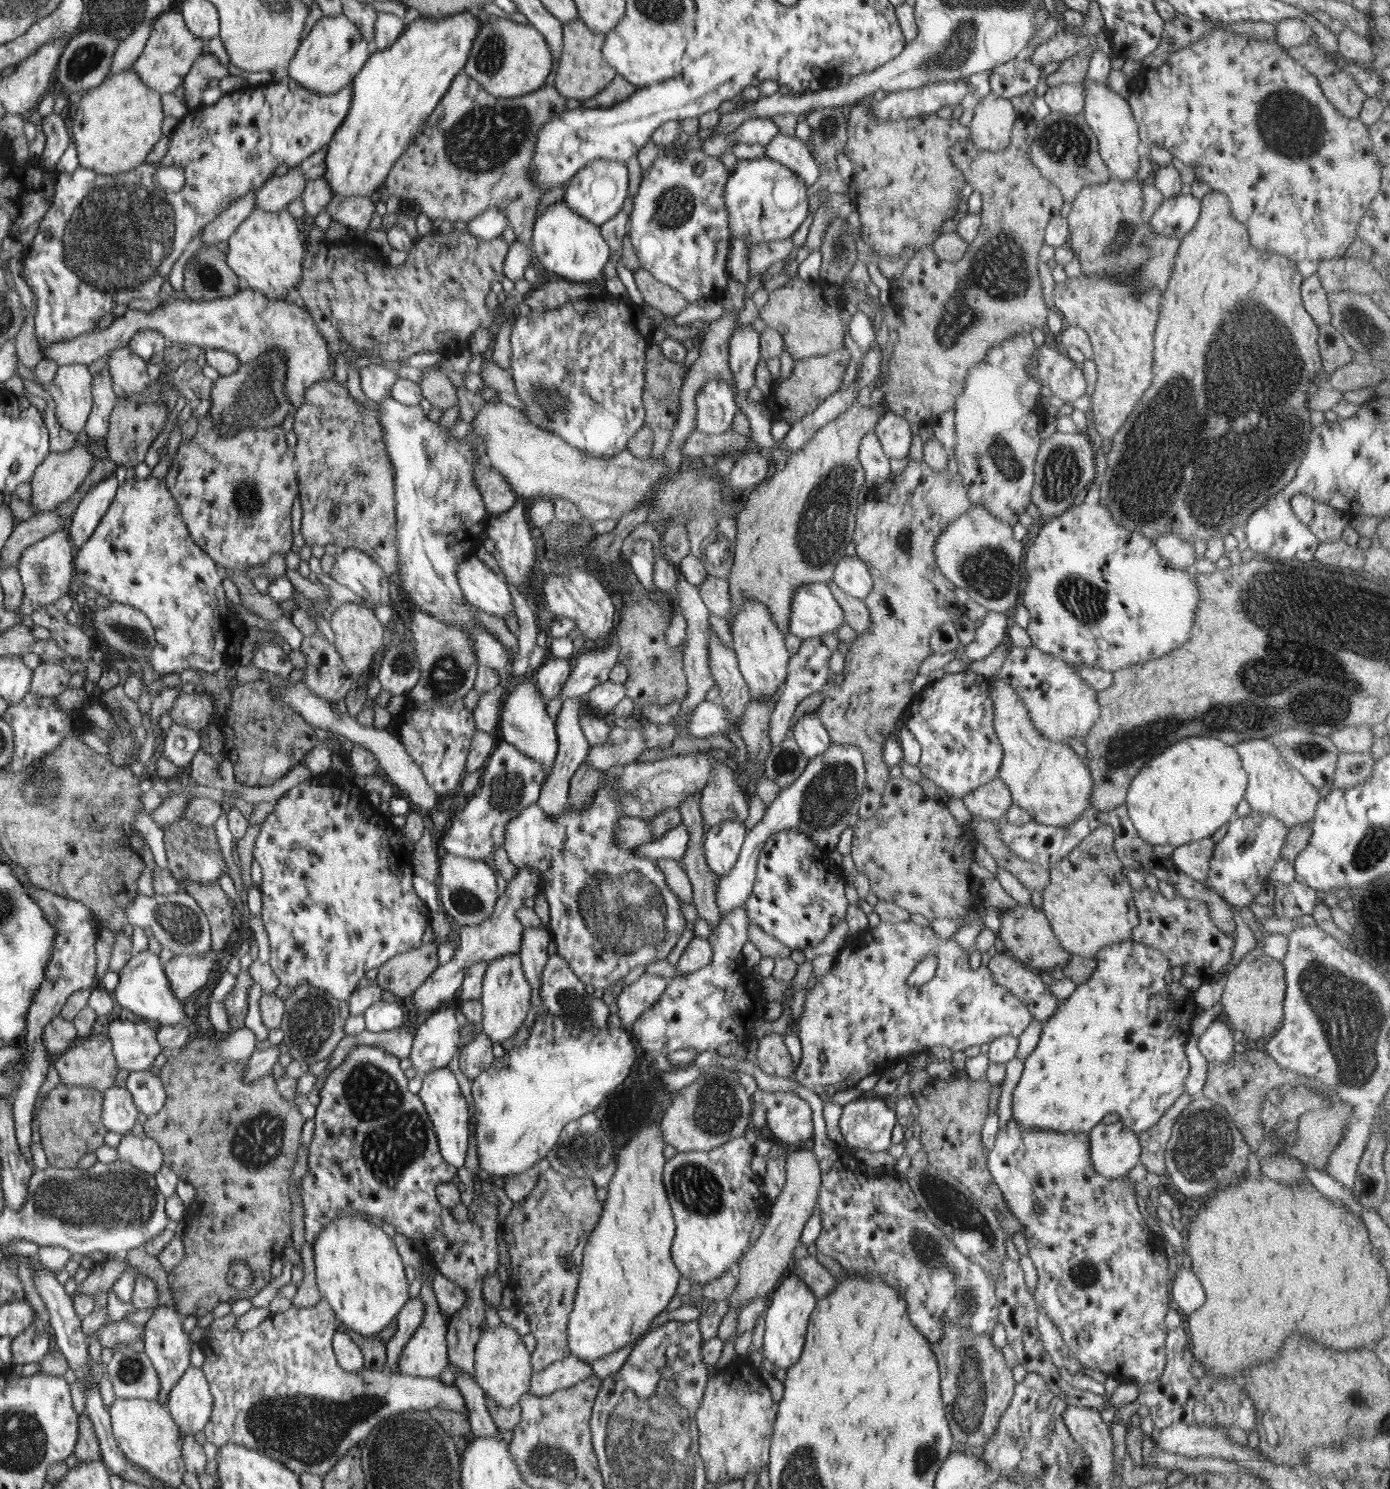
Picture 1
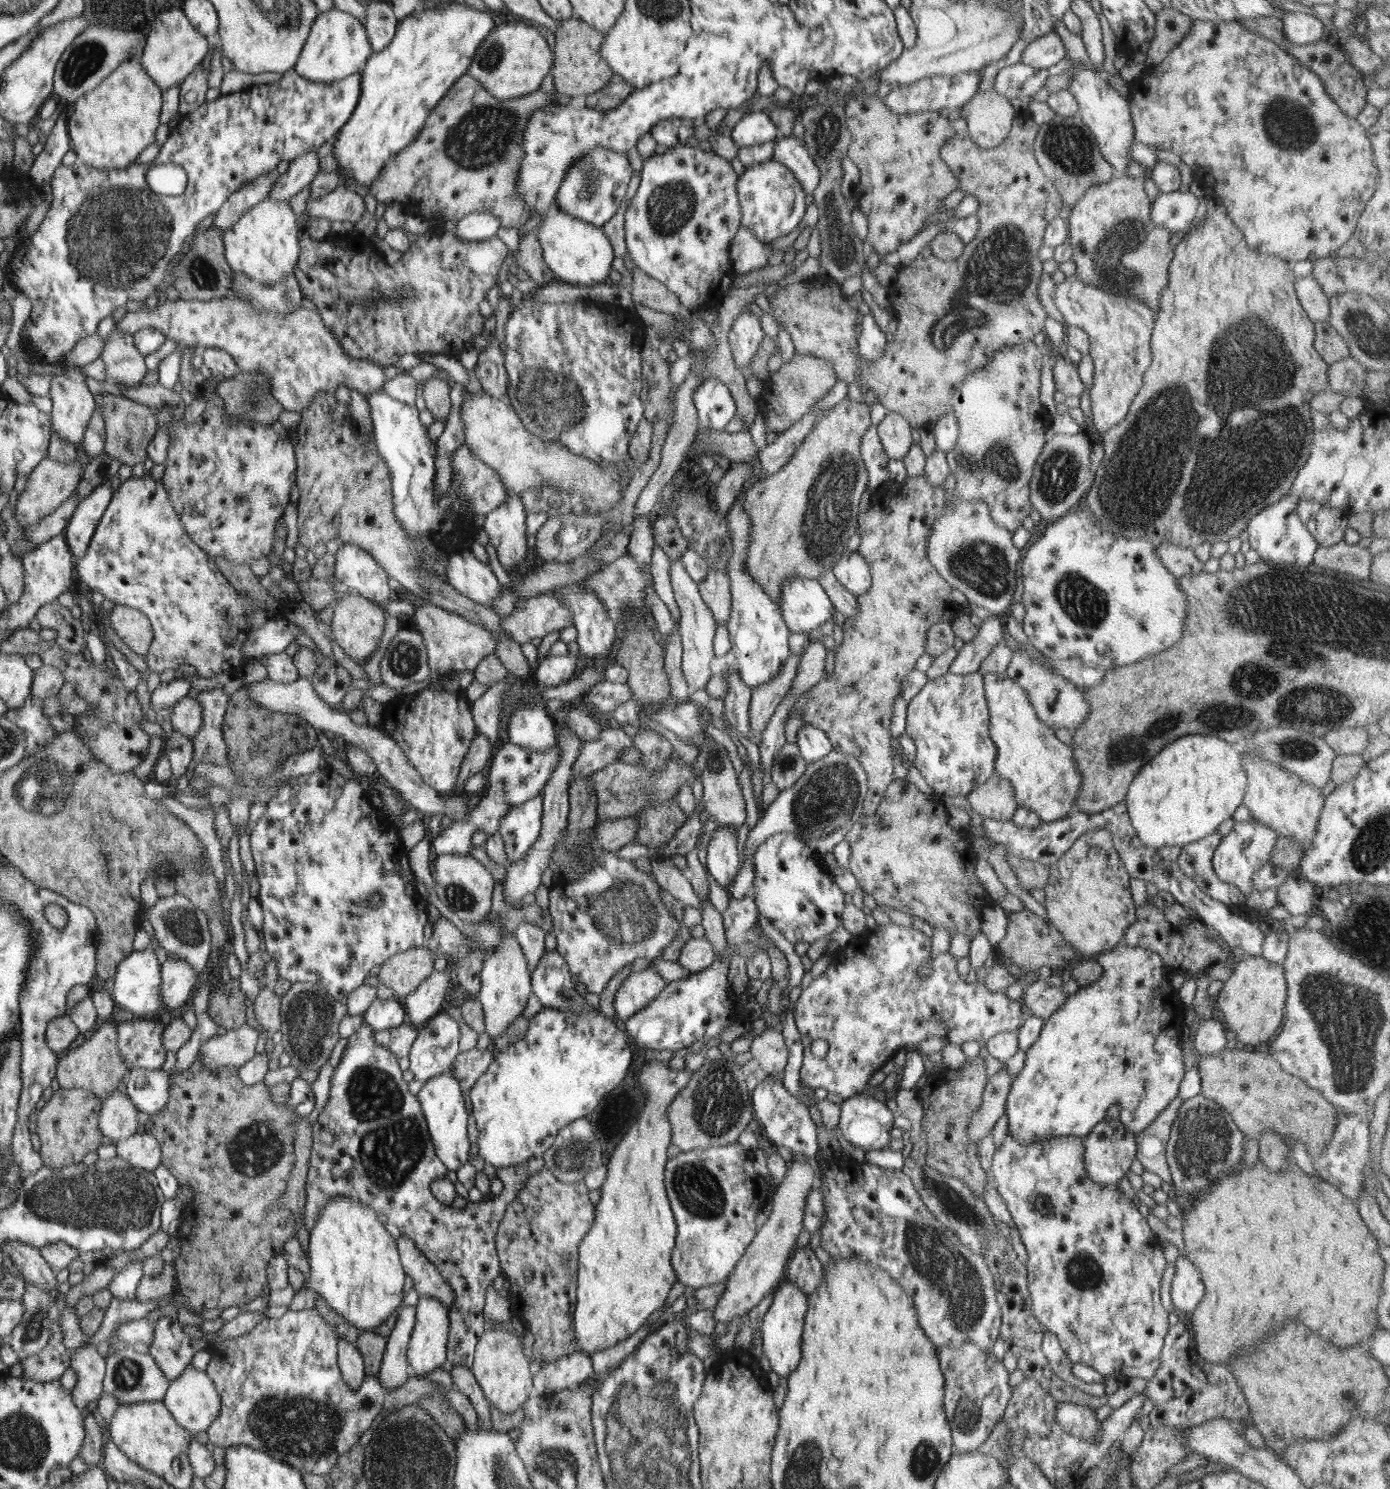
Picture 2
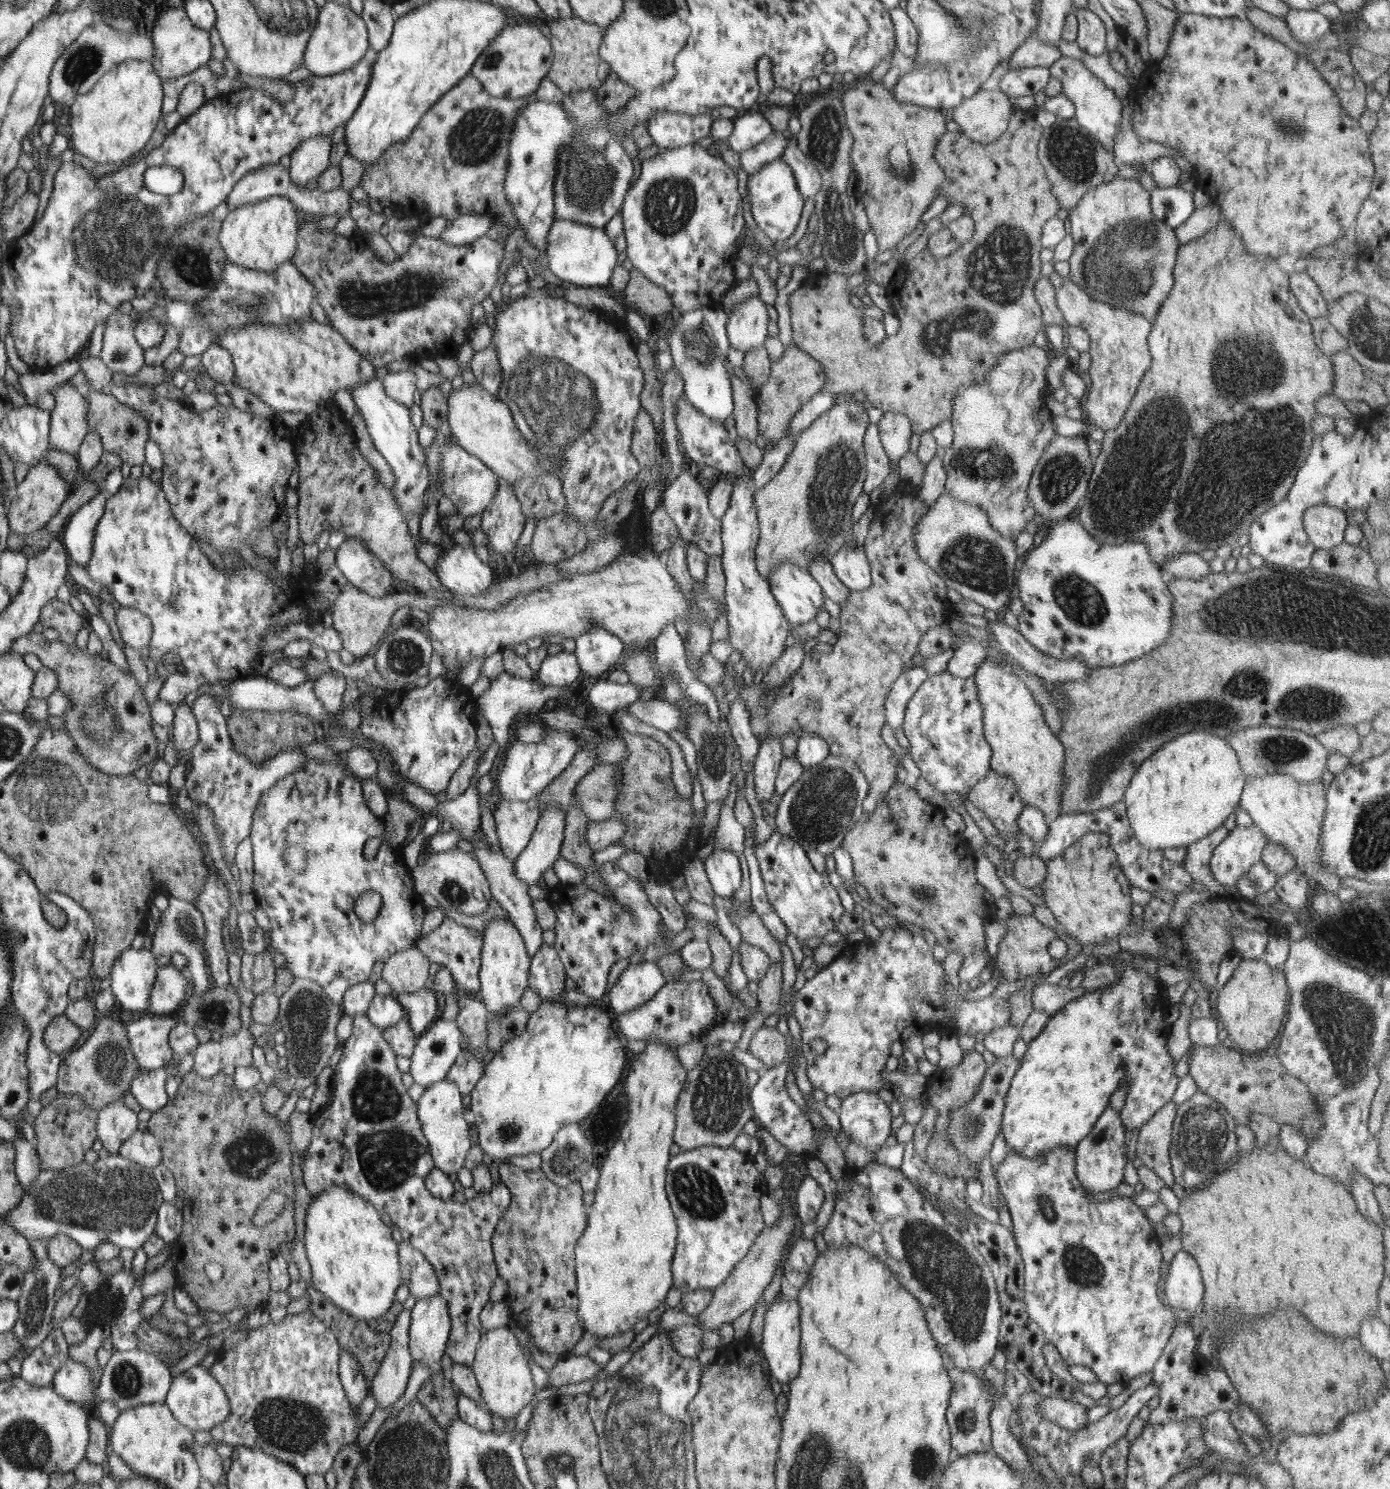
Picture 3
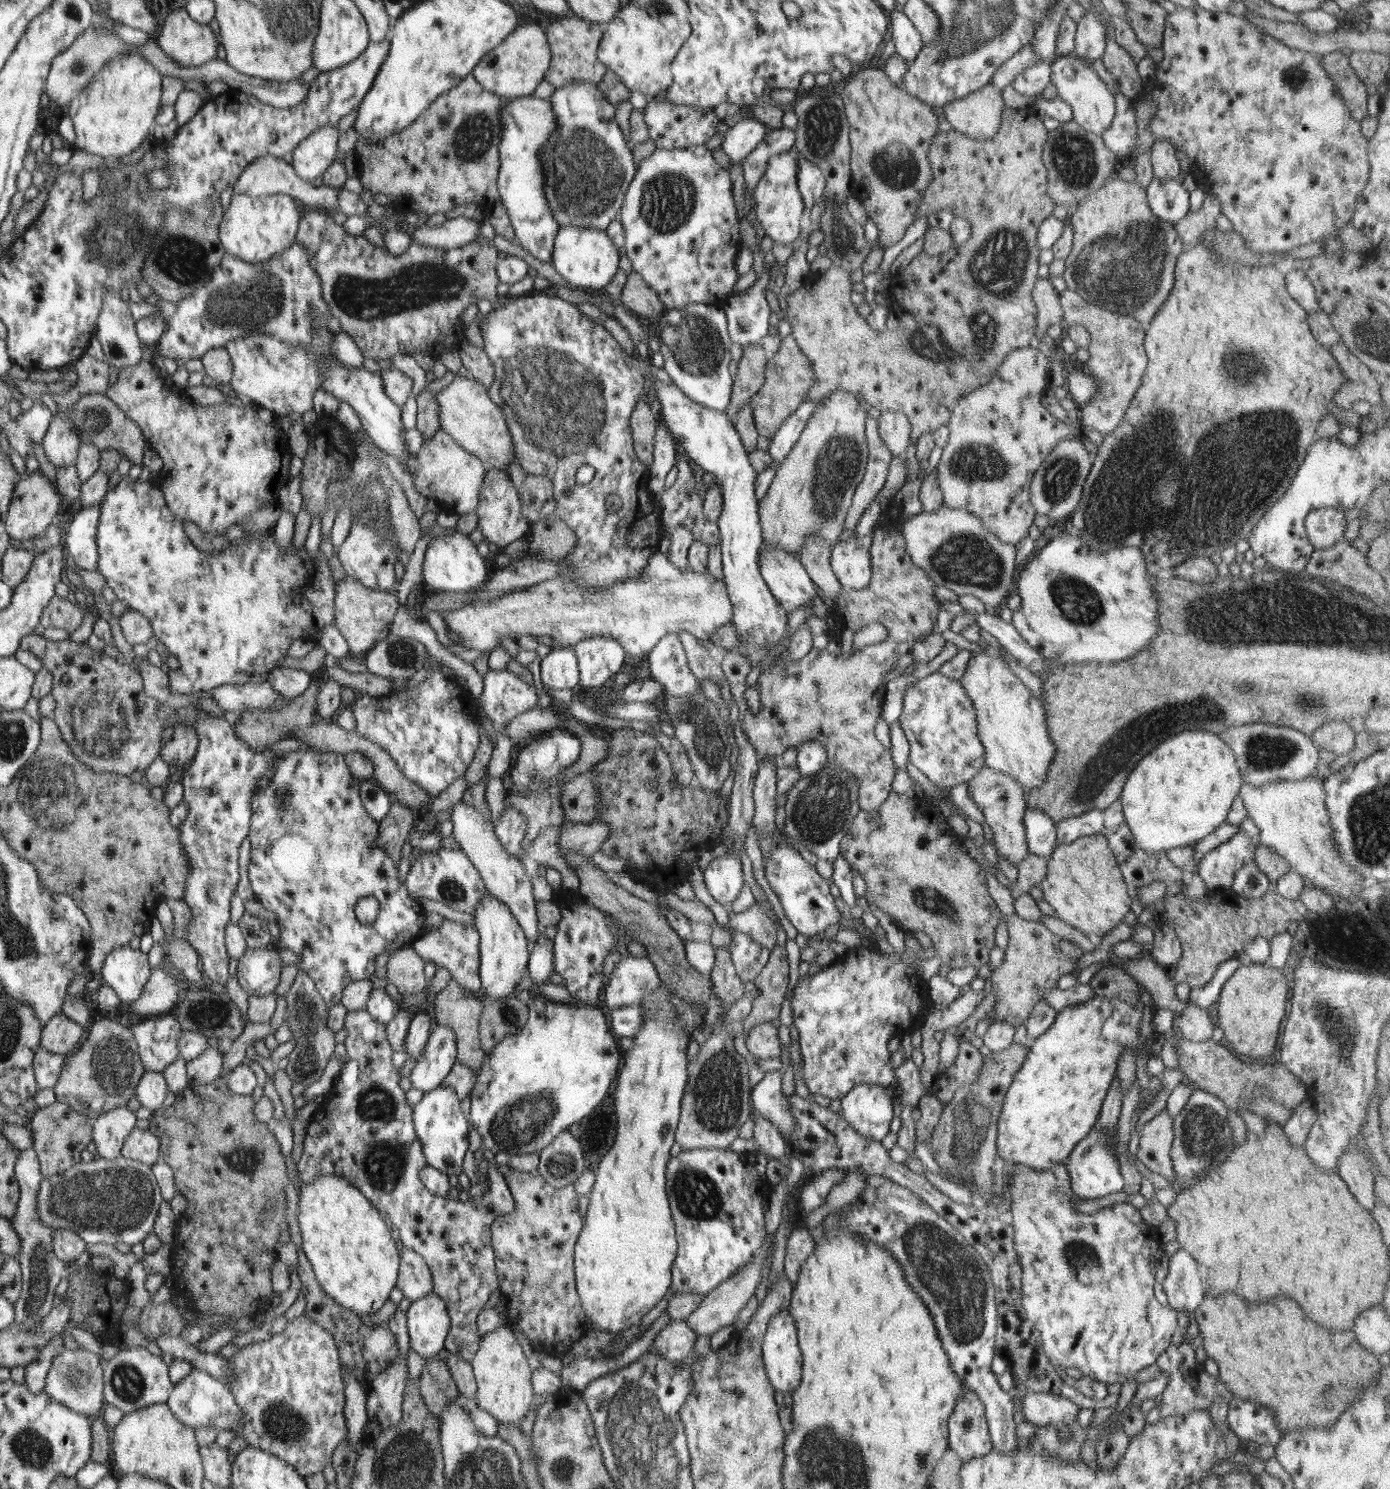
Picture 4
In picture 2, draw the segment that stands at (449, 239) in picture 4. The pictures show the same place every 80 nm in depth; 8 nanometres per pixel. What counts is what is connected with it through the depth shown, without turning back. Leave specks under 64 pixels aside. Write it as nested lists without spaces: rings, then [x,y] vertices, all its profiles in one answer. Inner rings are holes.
[[[482,211],[467,214],[462,220],[458,220],[454,235],[460,240],[468,242],[486,241],[496,238],[498,229],[501,227],[500,219],[491,211]]]

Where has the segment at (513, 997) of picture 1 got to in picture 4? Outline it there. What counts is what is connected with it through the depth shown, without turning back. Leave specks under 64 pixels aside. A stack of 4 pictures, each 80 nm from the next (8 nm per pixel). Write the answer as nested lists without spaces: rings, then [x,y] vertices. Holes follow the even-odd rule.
[[[487,892],[487,896],[479,902],[474,916],[474,926],[479,930],[482,938],[480,950],[482,951],[482,964],[479,966],[479,975],[482,978],[482,991],[492,1000],[506,998],[514,994],[512,988],[518,986],[522,980],[522,972],[528,966],[528,946],[526,946],[526,934],[519,925],[514,914],[498,898]]]

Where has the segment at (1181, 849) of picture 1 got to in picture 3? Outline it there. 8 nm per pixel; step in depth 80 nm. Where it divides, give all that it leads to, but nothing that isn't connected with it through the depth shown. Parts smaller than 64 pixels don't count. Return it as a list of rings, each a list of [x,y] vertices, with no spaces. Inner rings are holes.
[[[1224,826],[1218,827],[1207,837],[1189,844],[1186,847],[1186,858],[1184,858],[1184,862],[1182,863],[1193,878],[1193,882],[1202,884],[1211,896],[1223,896],[1226,900],[1228,900],[1228,896],[1242,897],[1242,894],[1236,886],[1221,885],[1211,875],[1211,870],[1208,869],[1208,863],[1210,863],[1213,850],[1226,838],[1228,831]]]

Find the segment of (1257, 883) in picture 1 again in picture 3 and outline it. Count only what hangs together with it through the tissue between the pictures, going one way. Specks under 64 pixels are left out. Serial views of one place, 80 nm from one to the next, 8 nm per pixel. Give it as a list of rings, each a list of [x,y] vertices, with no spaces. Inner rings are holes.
[[[1239,826],[1228,831],[1210,857],[1211,875],[1221,885],[1236,886],[1240,877],[1261,860],[1267,843],[1264,833],[1255,826],[1248,829]]]

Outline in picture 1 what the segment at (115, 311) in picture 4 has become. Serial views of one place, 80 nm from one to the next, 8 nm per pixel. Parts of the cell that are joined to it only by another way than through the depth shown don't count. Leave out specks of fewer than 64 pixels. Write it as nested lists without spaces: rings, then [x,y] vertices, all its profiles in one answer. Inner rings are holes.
[[[129,345],[113,348],[108,353],[110,358],[107,364],[112,375],[112,382],[117,388],[128,395],[140,394],[150,386],[147,361],[134,354]]]

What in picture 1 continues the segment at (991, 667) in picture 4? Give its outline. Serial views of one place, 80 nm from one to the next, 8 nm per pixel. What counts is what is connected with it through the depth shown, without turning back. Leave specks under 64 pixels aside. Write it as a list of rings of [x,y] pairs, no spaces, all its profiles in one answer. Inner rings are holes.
[[[998,674],[989,678],[989,695],[994,709],[994,732],[1003,748],[1003,761],[999,768],[999,778],[1010,789],[1013,804],[1028,811],[1030,820],[1044,826],[1068,826],[1080,818],[1085,810],[1091,808],[1094,781],[1084,759],[1069,745],[1054,742],[1034,729],[1034,723],[1028,715],[1028,709],[1022,699],[1015,693],[1012,685]]]

